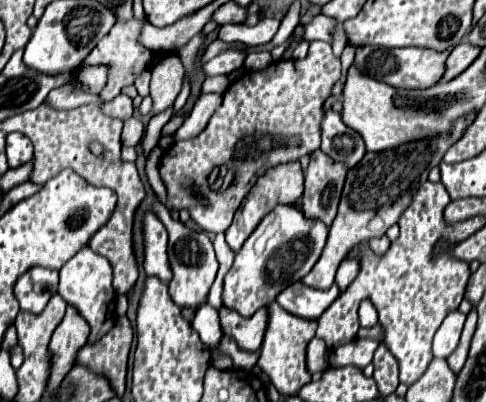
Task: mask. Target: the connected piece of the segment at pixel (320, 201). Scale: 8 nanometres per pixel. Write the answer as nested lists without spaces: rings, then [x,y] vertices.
[[[316,149],[310,155],[310,165],[306,169],[306,189],[300,203],[304,215],[324,219],[324,223],[330,225],[336,217],[346,173],[348,169],[344,163],[334,163],[328,155]]]

